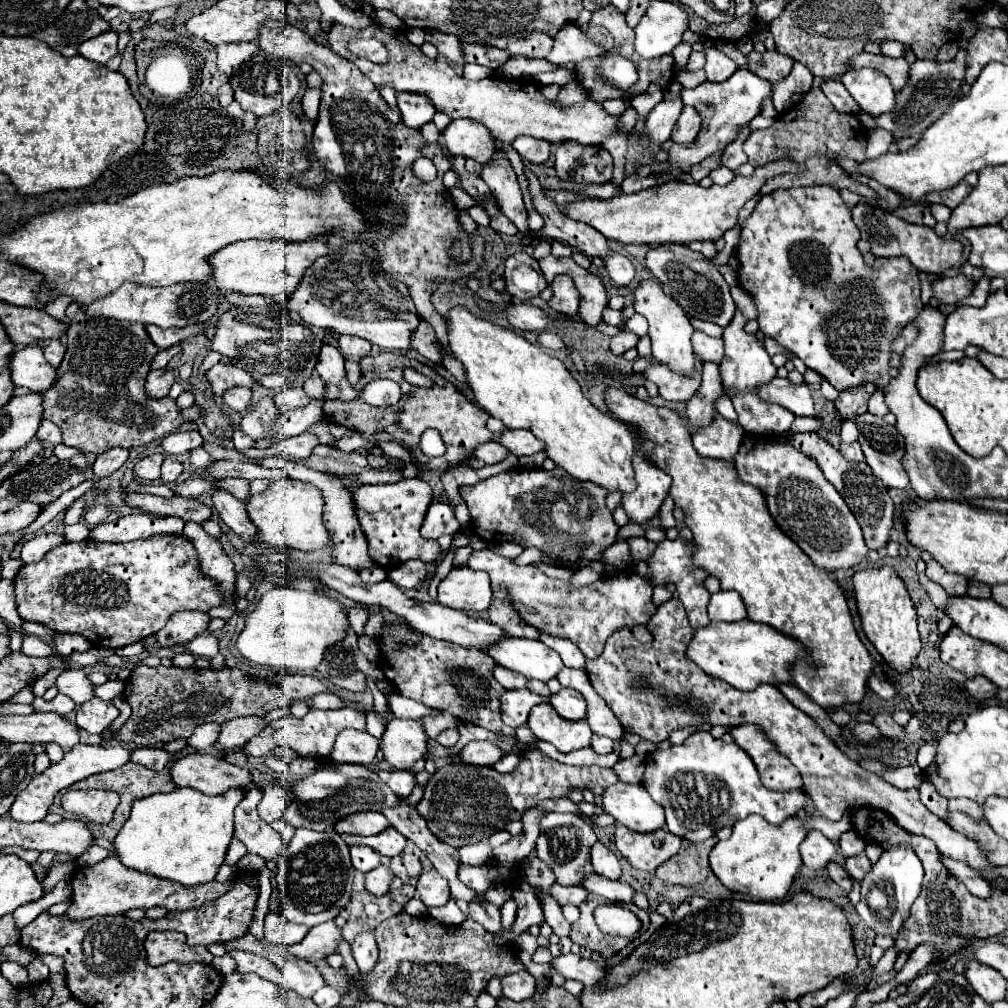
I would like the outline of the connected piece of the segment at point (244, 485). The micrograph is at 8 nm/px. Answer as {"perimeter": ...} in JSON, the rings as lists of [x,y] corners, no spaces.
{"perimeter":[[[220,479],[214,483],[214,487],[222,487],[242,501],[248,499],[248,495],[250,495],[250,485],[246,479]]]}

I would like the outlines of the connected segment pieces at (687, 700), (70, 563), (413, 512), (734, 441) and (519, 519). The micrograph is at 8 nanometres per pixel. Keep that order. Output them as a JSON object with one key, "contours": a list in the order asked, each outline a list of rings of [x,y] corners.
{"contours":[[[[672,597],[657,608],[648,622],[647,628],[654,637],[652,643],[642,645],[628,627],[622,627],[608,637],[600,657],[586,661],[586,673],[592,687],[608,703],[626,733],[638,733],[642,739],[662,743],[680,727],[700,727],[704,723],[738,727],[754,723],[764,731],[768,741],[774,743],[778,753],[786,755],[800,771],[804,793],[814,801],[824,817],[838,821],[846,805],[878,805],[878,809],[886,809],[886,813],[890,813],[908,833],[932,839],[944,857],[968,863],[968,867],[982,877],[996,871],[996,865],[988,861],[976,841],[950,829],[948,823],[922,805],[918,789],[902,791],[880,777],[874,777],[874,773],[862,769],[856,761],[850,761],[832,739],[824,735],[820,725],[810,715],[796,709],[774,685],[758,685],[754,691],[738,691],[724,681],[716,681],[702,673],[696,665],[690,665],[686,657],[682,657],[686,641],[690,641],[690,633],[694,633],[687,619],[682,603]]],[[[154,535],[128,543],[100,543],[92,539],[62,543],[48,551],[38,563],[24,565],[14,583],[18,613],[24,621],[42,623],[56,633],[80,633],[92,639],[92,647],[106,649],[120,649],[158,633],[176,611],[208,611],[222,605],[222,595],[214,581],[200,571],[194,545],[182,535]]],[[[402,479],[390,485],[360,485],[352,493],[354,511],[360,521],[360,527],[368,541],[368,551],[372,553],[374,563],[382,567],[394,567],[410,559],[420,559],[424,563],[434,563],[442,557],[438,541],[422,539],[420,525],[424,521],[426,509],[432,503],[432,489],[422,479]]],[[[718,417],[718,421],[710,425],[710,429],[704,429],[704,433],[696,431],[692,435],[692,441],[698,455],[732,461],[740,449],[742,437],[744,437],[744,429],[740,425],[734,425],[724,417]]],[[[516,467],[504,473],[498,473],[494,477],[488,477],[476,485],[460,487],[460,495],[464,497],[470,517],[472,517],[472,529],[478,533],[484,541],[514,541],[522,547],[538,547],[546,551],[550,557],[562,559],[566,567],[574,567],[572,563],[576,559],[588,559],[598,561],[598,555],[616,541],[618,525],[612,517],[612,511],[606,507],[606,495],[608,491],[592,481],[580,481],[566,473],[560,467],[554,467],[552,471],[546,471],[542,467]]]]}

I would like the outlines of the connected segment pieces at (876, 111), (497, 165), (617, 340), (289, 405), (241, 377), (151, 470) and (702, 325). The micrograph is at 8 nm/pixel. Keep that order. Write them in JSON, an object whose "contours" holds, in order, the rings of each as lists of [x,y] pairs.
{"contours":[[[[866,67],[848,71],[846,77],[842,77],[842,83],[850,91],[858,107],[868,115],[880,117],[894,109],[896,93],[888,77],[882,75],[882,71],[866,69]]],[[[496,151],[494,161],[490,161],[490,165],[484,167],[480,177],[486,181],[492,195],[496,197],[500,211],[518,227],[518,231],[522,231],[522,233],[528,231],[526,207],[522,201],[516,173],[510,167],[510,161],[504,159],[500,151]]],[[[618,333],[610,339],[610,351],[614,355],[622,355],[624,351],[636,347],[636,343],[638,343],[638,337],[634,337],[634,333]]],[[[290,387],[290,389],[284,389],[278,397],[276,397],[276,405],[280,409],[280,413],[284,411],[290,411],[290,409],[298,409],[302,405],[306,405],[312,397],[306,395],[306,391],[302,387]]],[[[226,363],[214,365],[206,375],[214,387],[216,397],[222,397],[224,391],[228,391],[232,387],[248,387],[248,389],[260,387],[260,381],[256,381],[250,373],[246,373],[240,367],[230,367]]],[[[152,453],[148,457],[142,457],[134,465],[134,473],[142,481],[156,481],[160,479],[160,465],[164,461],[162,453]]],[[[690,317],[690,323],[694,325],[694,329],[706,333],[706,335],[712,335],[712,337],[720,337],[722,335],[722,327],[720,325],[714,325],[710,321],[700,321],[700,319],[694,319]]]]}

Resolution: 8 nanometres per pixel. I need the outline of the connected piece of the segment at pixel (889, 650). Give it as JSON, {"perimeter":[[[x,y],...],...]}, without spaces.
{"perimeter":[[[884,565],[878,569],[858,569],[852,581],[862,629],[868,641],[878,649],[890,667],[896,671],[908,671],[912,667],[912,659],[918,655],[920,635],[916,629],[916,609],[900,575],[892,567]]]}

